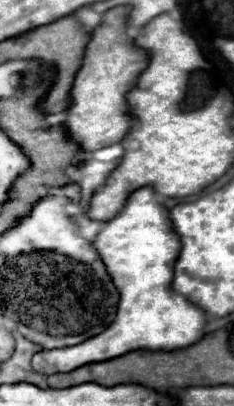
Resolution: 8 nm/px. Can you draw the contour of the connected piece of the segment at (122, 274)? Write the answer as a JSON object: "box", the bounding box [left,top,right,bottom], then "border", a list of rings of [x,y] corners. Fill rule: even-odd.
{"box":[32,187,204,375],"border":[[[150,187],[136,189],[124,203],[122,211],[104,223],[92,241],[92,247],[106,265],[112,283],[120,293],[116,317],[106,331],[90,337],[74,347],[38,351],[32,357],[32,369],[42,375],[68,373],[88,363],[108,361],[128,351],[174,351],[190,347],[202,337],[204,313],[186,303],[186,299],[170,291],[174,259],[178,257],[178,237],[174,235],[168,219],[168,211],[156,201]]]}

